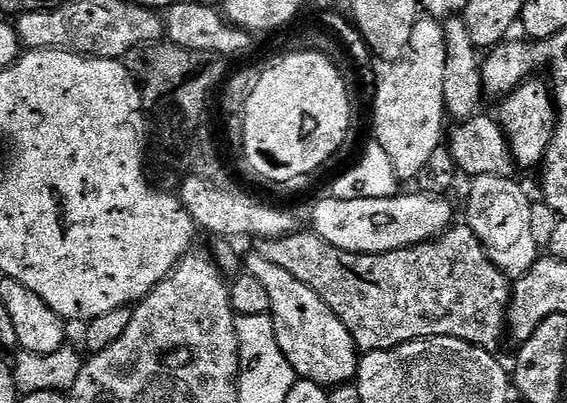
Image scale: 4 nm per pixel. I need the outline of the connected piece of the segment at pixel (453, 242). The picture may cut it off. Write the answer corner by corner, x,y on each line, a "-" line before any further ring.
453,224
444,231
443,234
427,241
419,242
417,246
405,246
403,250
391,250
385,254
354,254
330,244
321,235
312,230
312,232
303,232
303,230
294,231
279,239
271,241
267,246
269,261
276,262
279,267
286,268
288,272
295,276
296,279
302,280
307,286
312,286
315,290
324,295
332,310
348,325
352,331
353,338
356,339
357,347
361,351
370,350
389,350
395,346
401,346
407,342
412,342
416,338
437,338
438,336
450,335
452,338
464,338
468,342
475,342
478,346
491,347
492,342
496,342
500,337
505,337
506,327
508,324
508,305
512,300
513,283
509,275
497,265
483,237
476,234
468,226
459,226

